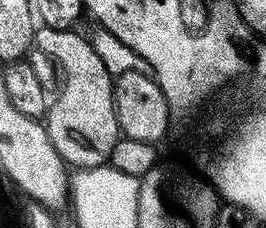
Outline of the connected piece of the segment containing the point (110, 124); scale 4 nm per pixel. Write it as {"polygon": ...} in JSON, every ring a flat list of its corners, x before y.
{"polygon":[[38,27,33,34,36,49,60,66,58,98,49,102,44,117,46,134,67,166,74,165,75,170,94,169,107,164,110,151,116,147,120,136,114,110,112,76,86,37,82,38,70,29,56,28]]}

